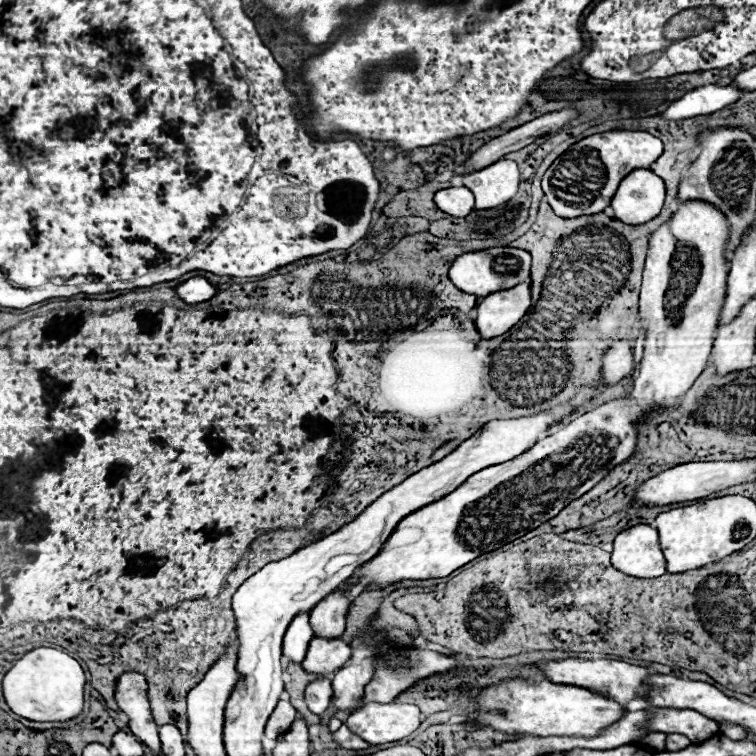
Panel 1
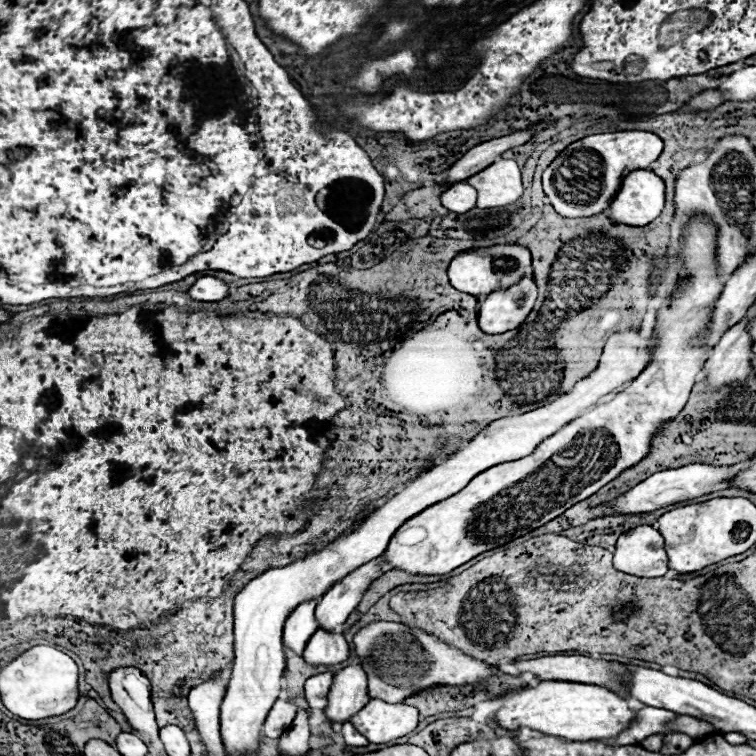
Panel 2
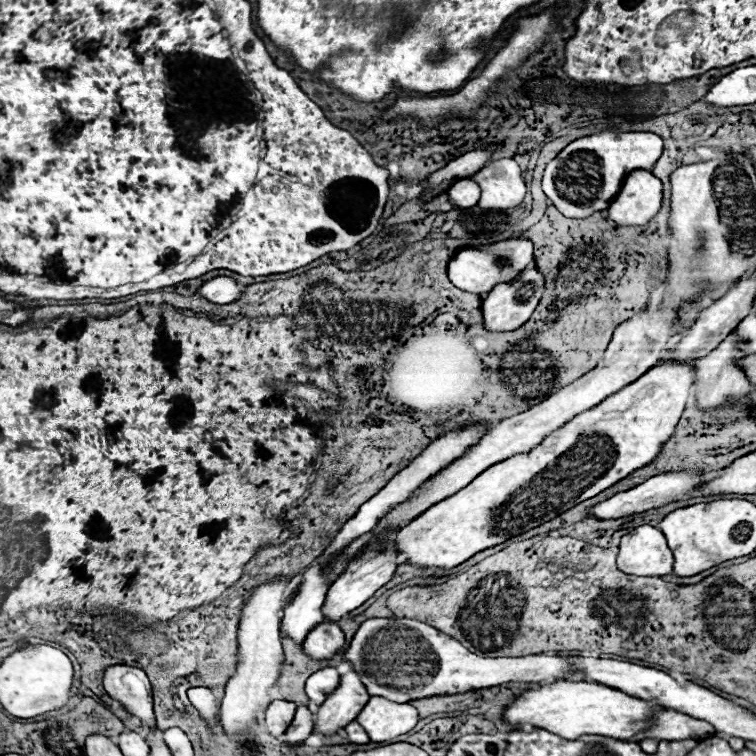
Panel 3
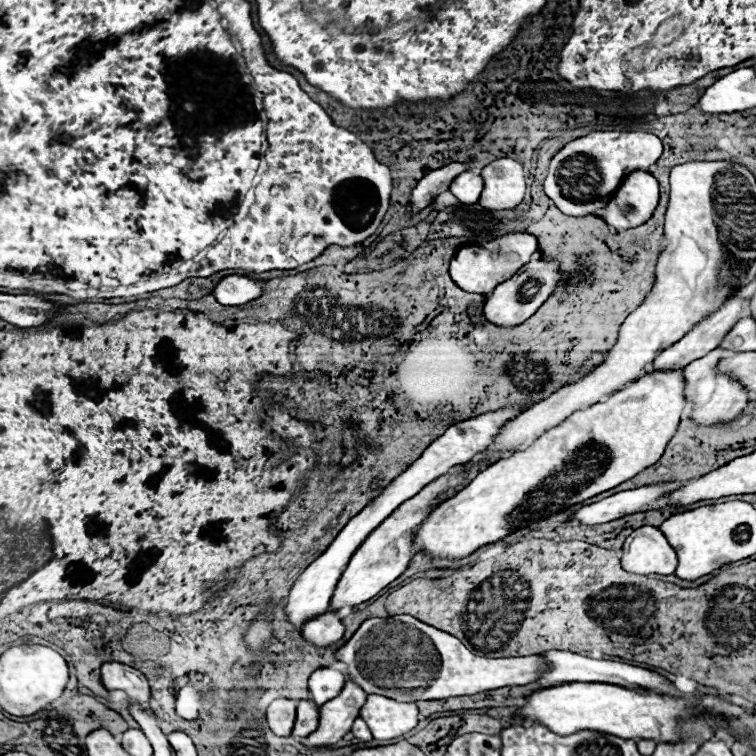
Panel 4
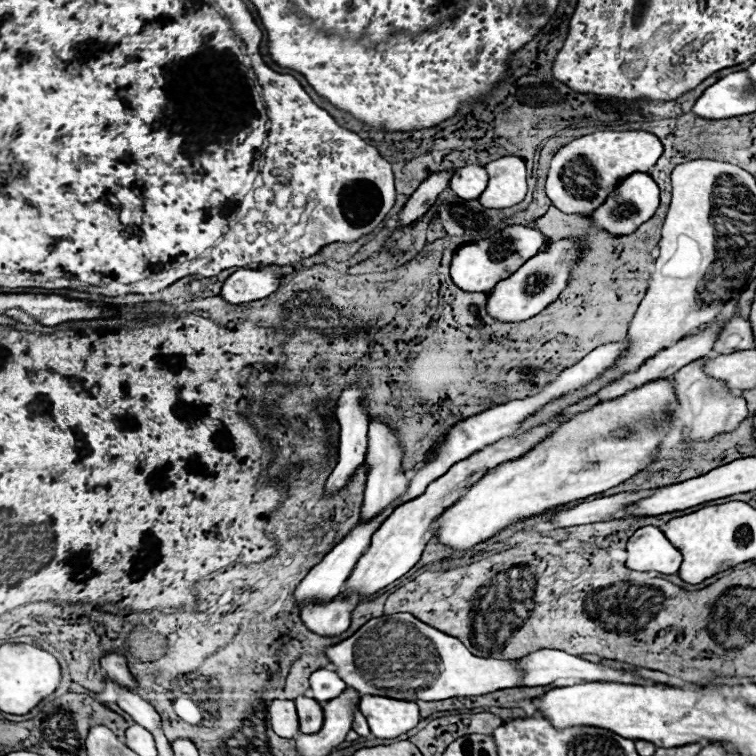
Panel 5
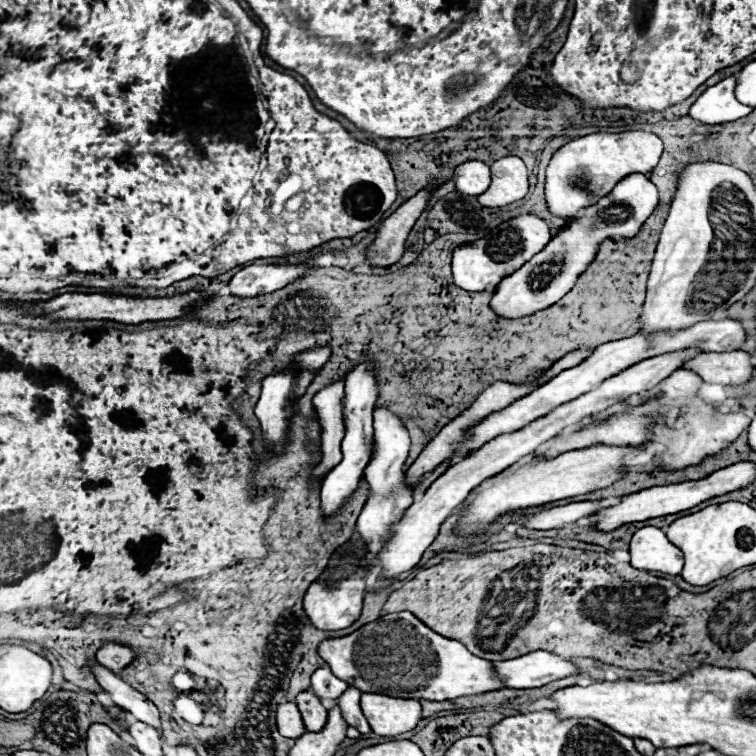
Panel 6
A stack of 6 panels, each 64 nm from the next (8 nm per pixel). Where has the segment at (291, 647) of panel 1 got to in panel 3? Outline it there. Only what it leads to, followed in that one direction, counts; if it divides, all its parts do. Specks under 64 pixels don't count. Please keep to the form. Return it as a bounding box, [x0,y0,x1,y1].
[282,562,334,644]

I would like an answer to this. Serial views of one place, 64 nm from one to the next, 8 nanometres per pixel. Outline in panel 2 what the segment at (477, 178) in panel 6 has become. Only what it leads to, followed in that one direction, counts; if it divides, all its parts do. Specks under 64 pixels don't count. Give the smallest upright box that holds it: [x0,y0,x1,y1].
[440,182,476,214]

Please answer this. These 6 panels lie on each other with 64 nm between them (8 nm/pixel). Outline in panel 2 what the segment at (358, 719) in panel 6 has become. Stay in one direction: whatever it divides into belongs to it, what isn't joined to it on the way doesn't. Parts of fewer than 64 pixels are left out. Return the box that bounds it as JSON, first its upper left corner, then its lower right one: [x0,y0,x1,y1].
[342,726,370,746]

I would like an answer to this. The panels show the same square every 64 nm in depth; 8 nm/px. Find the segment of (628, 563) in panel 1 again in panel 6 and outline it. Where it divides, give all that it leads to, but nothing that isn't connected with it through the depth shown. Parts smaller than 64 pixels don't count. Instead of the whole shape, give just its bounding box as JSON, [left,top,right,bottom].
[630,526,684,576]

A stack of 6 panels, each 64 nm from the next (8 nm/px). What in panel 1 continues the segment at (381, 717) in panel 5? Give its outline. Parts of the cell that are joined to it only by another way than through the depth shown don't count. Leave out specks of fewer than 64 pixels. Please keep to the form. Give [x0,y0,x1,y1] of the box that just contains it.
[344,702,420,746]

